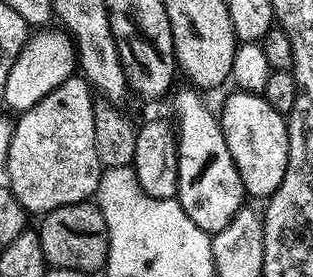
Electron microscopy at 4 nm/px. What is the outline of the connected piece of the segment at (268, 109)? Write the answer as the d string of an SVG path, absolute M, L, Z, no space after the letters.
M233 91L226 97L226 102L220 109L220 120L224 139L228 143L228 151L232 151L232 163L236 163L236 171L242 180L242 186L246 189L247 194L252 198L262 197L269 199L272 194L280 187L284 179L284 171L288 167L288 127L286 126L287 118L272 103L268 103L261 93L247 93L245 91Z

